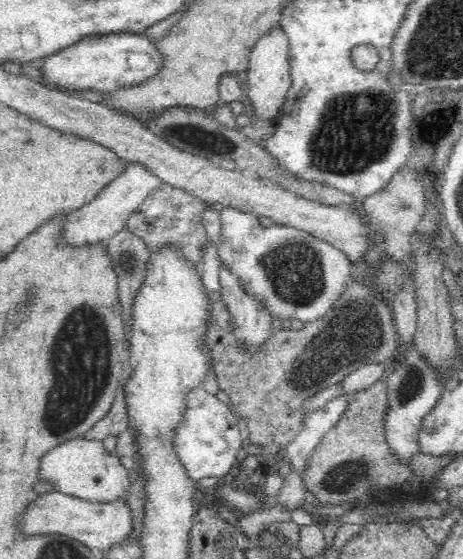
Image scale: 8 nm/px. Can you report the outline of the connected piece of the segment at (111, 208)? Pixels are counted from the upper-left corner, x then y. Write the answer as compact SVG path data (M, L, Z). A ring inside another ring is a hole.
M127 162L124 171L118 176L114 182L98 193L94 201L70 215L70 219L64 225L64 233L62 233L64 245L82 247L82 245L101 242L107 245L118 231L124 229L130 214L140 205L141 201L144 201L152 191L163 184L157 175L143 165L134 162Z

